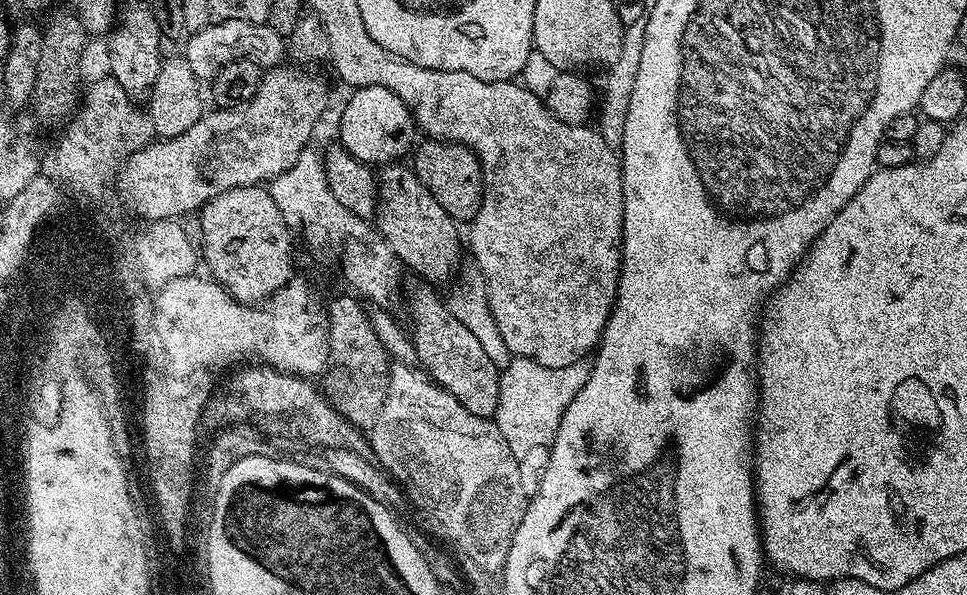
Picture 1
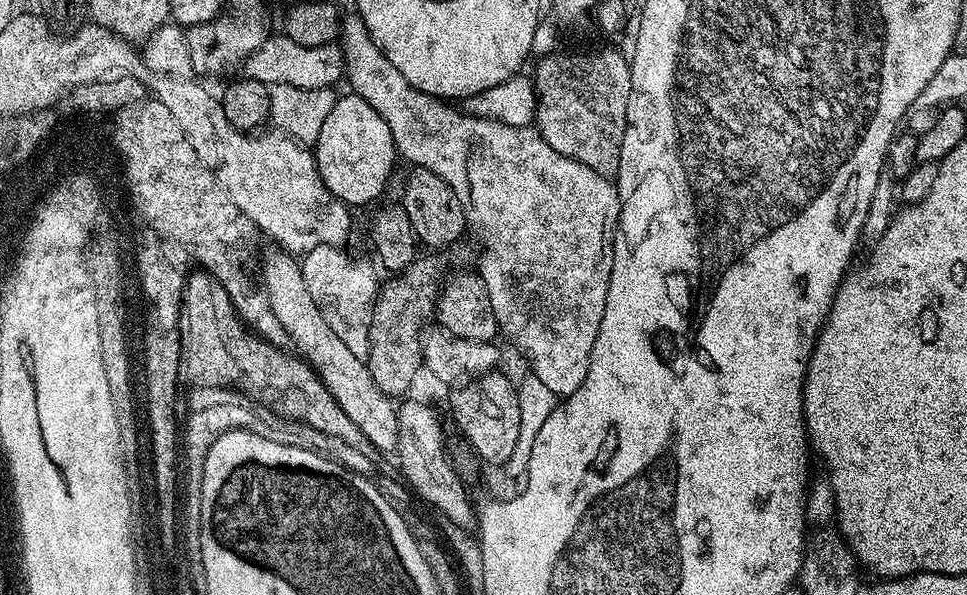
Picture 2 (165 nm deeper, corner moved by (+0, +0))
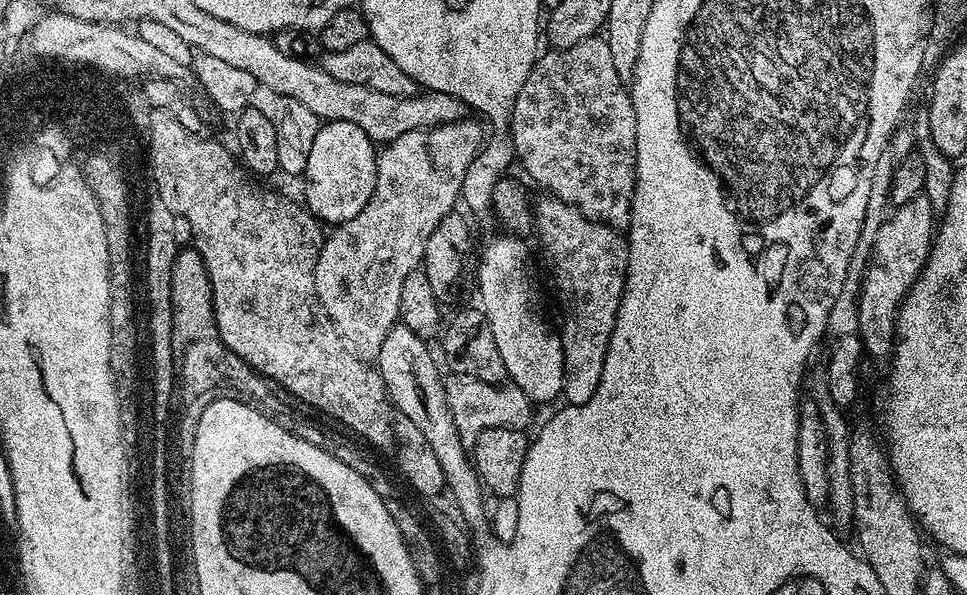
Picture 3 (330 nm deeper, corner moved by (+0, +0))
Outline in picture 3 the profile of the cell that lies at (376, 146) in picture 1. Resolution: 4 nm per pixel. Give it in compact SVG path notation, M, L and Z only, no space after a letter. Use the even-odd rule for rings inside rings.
M342 120L321 123L318 134L314 134L314 146L310 146L310 158L306 158L302 177L303 183L308 183L303 200L308 211L328 226L344 224L354 218L374 194L377 155L377 145L361 126Z

